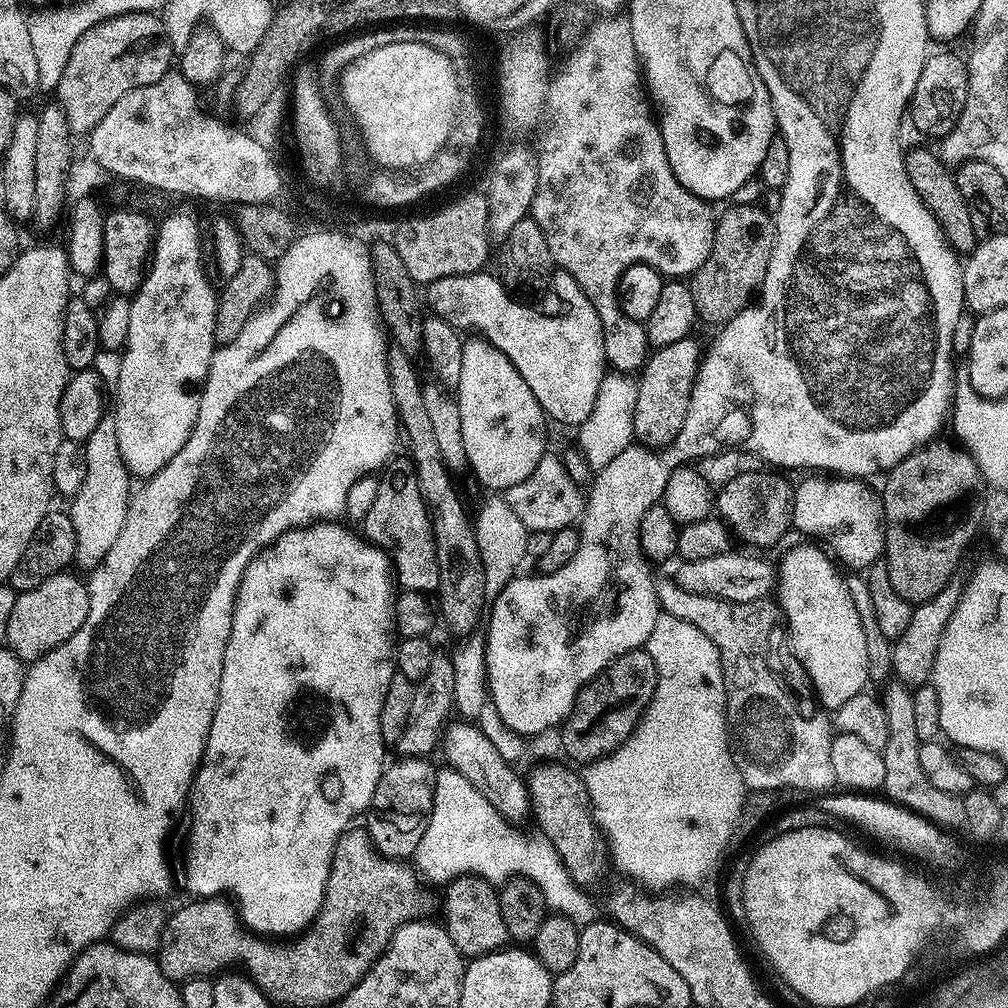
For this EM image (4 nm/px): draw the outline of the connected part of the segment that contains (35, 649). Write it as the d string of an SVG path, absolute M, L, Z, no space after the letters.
M65 570L46 578L42 586L17 595L14 611L10 613L10 626L6 626L7 647L19 660L35 662L50 650L70 638L86 620L88 609L88 586L83 579L71 576Z

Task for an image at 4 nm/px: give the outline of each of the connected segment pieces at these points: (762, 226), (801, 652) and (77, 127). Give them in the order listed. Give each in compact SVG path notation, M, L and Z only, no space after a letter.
M732 204L724 213L719 213L714 234L714 246L710 250L710 258L702 262L702 266L690 277L690 287L694 294L694 306L697 317L708 324L723 326L733 320L743 308L759 293L761 284L766 278L766 270L770 266L770 258L776 241L776 221L773 213L755 204Z
M804 543L808 544L794 545L781 558L774 585L774 596L782 616L788 619L788 632L792 635L792 652L796 655L797 662L812 679L812 688L816 691L817 698L828 707L828 710L834 710L842 706L842 702L854 698L854 694L863 692L869 687L865 631L862 630L857 607L851 598L849 581L840 577L841 569L834 563L833 557L825 549L824 553L822 549L815 548L820 547L815 543Z
M127 12L111 16L86 30L86 34L78 38L74 50L70 50L66 70L62 70L62 78L54 93L55 103L66 116L69 132L91 134L118 98L169 75L171 64L173 67L174 53L164 33L164 21L159 15Z

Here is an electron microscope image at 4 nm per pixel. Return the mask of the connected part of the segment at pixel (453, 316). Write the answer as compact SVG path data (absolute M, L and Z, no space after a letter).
M488 270L468 271L457 276L438 278L429 283L426 304L430 307L431 315L450 322L450 326L461 330L477 328L477 333L502 350L506 358L514 362L518 374L526 378L526 386L534 390L534 398L538 398L538 406L542 406L545 416L549 421L560 424L585 424L590 418L590 410L594 410L594 398L598 398L598 386L602 386L606 375L606 361L604 358L604 331L602 322L598 322L598 314L594 306L590 306L590 298L582 294L578 282L570 278L570 274L559 270L553 271L550 292L553 292L568 309L561 316L543 316L524 304L519 304L519 299L513 298L508 289L500 283L495 275Z

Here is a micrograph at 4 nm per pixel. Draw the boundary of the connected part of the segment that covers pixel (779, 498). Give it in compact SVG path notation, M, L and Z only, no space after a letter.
M761 470L733 476L714 496L714 508L719 519L723 520L729 529L734 528L748 544L768 548L771 544L778 543L792 528L794 484L784 476L787 475L776 470Z

